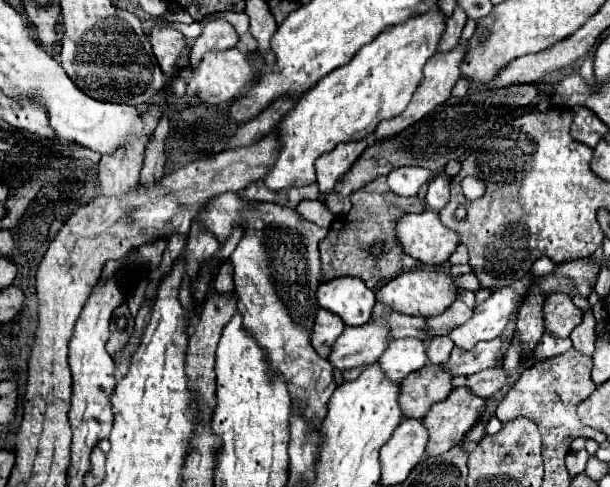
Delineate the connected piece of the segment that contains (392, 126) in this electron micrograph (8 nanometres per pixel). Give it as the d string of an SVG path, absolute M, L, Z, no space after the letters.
M458 45L456 49L448 51L448 53L436 53L424 67L424 75L422 75L422 81L418 85L418 89L414 91L414 97L412 101L408 103L406 111L390 121L382 121L378 125L378 129L374 131L374 141L384 141L384 139L390 139L394 135L398 135L402 129L408 129L414 121L422 119L426 113L430 113L434 107L442 105L442 101L446 101L450 97L450 91L454 87L454 83L460 79L460 63L462 63L462 57L466 53L466 47L464 45Z

